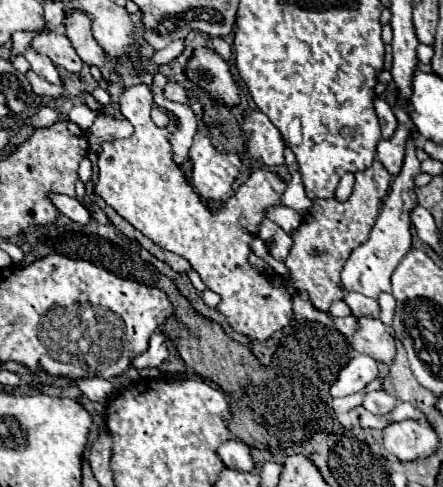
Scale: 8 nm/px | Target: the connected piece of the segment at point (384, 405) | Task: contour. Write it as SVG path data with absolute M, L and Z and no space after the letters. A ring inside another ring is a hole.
M373 390L373 392L367 392L365 398L363 398L363 408L373 412L373 414L389 414L391 408L395 404L395 398L389 396L387 392L383 390Z

